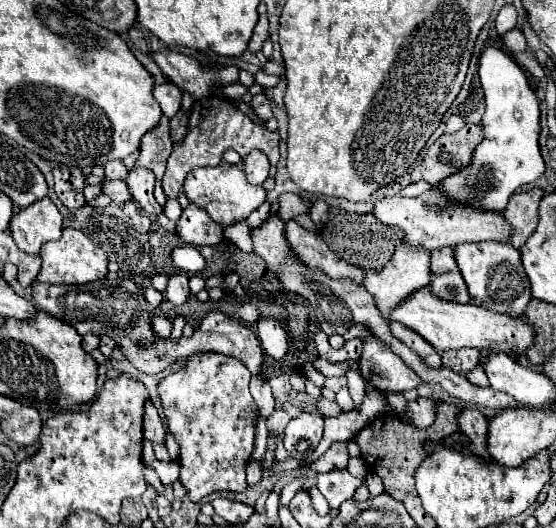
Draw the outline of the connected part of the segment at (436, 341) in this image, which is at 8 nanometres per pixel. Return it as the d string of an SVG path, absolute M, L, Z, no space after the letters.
M428 288L418 290L394 314L390 314L392 320L402 322L410 330L418 332L426 342L430 342L438 352L446 350L460 350L460 348L476 348L476 350L494 350L494 352L504 352L508 356L524 356L526 350L534 344L536 340L536 330L534 326L520 318L520 316L508 316L508 314L498 314L474 304L456 304L456 302L442 302L440 298L434 298Z

